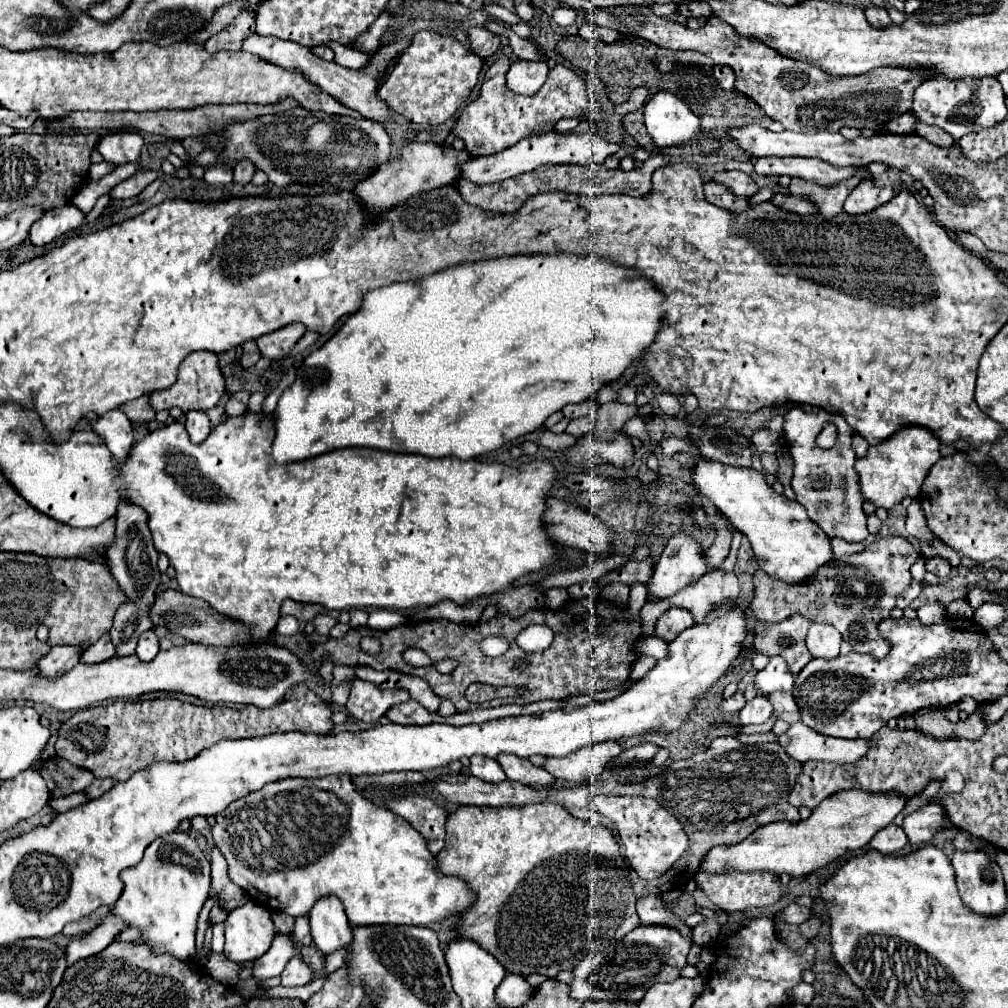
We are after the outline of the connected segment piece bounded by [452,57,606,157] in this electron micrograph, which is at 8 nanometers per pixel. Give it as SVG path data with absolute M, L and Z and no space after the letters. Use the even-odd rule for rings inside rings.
M506 57L496 59L496 63L486 71L486 77L480 87L480 95L470 105L466 105L466 109L460 113L460 117L456 119L456 125L452 129L452 133L466 143L466 149L472 151L474 157L492 155L502 149L508 149L528 135L550 133L550 131L554 131L556 121L560 121L564 117L580 119L580 117L588 115L588 117L596 119L598 123L602 123L606 119L602 109L598 107L598 103L594 103L590 97L592 93L590 93L588 81L582 75L576 75L566 65L558 63L550 71L540 93L536 93L534 97L516 95L506 87L506 72L510 66L510 60Z

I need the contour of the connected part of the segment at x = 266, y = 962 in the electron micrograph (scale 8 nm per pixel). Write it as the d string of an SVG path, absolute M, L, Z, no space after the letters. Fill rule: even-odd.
M276 935L274 941L272 941L272 947L268 949L268 953L264 953L264 957L254 961L252 977L262 983L262 981L266 981L270 977L280 975L284 971L286 963L294 957L292 953L294 953L294 949L292 949L290 939L282 937L282 935Z

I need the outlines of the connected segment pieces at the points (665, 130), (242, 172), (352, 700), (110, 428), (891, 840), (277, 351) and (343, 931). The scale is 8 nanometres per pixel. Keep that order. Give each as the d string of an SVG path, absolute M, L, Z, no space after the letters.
M666 91L656 93L646 103L646 107L644 107L644 125L646 125L648 135L652 137L652 141L654 141L654 145L658 149L666 149L666 147L698 141L698 135L704 131L702 125L700 125L700 119L686 107L686 103L682 99L678 99L676 95L666 93Z
M240 161L234 165L234 183L238 185L248 185L252 181L252 175L254 175L254 165L248 163L248 161Z
M354 677L350 681L350 697L346 703L346 711L356 721L376 725L392 705L398 705L404 701L410 701L410 695L404 689L380 691L372 683Z
M120 409L104 413L96 423L92 423L92 427L104 439L116 463L124 463L130 457L130 449L134 445L132 425Z
M888 825L884 827L882 831L878 831L872 841L870 841L870 847L872 849L878 849L880 853L896 853L900 851L904 845L908 843L908 837L906 833L902 831L902 827L896 827L896 825Z
M292 323L292 325L286 325L286 329L278 329L274 333L258 337L256 343L264 357L276 361L292 351L292 347L298 343L298 339L304 335L304 331L306 331L304 325Z
M324 897L316 901L308 913L314 945L324 953L336 953L352 943L352 925L344 913L338 897Z

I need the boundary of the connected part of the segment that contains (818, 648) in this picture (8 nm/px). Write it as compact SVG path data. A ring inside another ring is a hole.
M812 623L806 635L806 647L814 659L834 659L840 653L842 635L832 625Z

